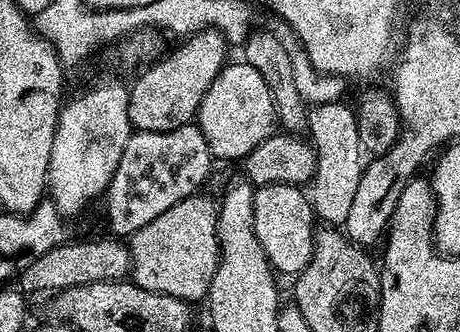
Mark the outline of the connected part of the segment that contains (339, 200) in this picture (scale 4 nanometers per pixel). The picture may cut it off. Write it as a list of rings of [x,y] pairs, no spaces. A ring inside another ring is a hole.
[[[341,100],[314,103],[308,112],[306,129],[308,135],[311,134],[309,140],[316,152],[316,172],[309,184],[309,199],[314,215],[320,221],[321,219],[325,221],[322,223],[326,225],[344,225],[365,167],[356,111]]]

